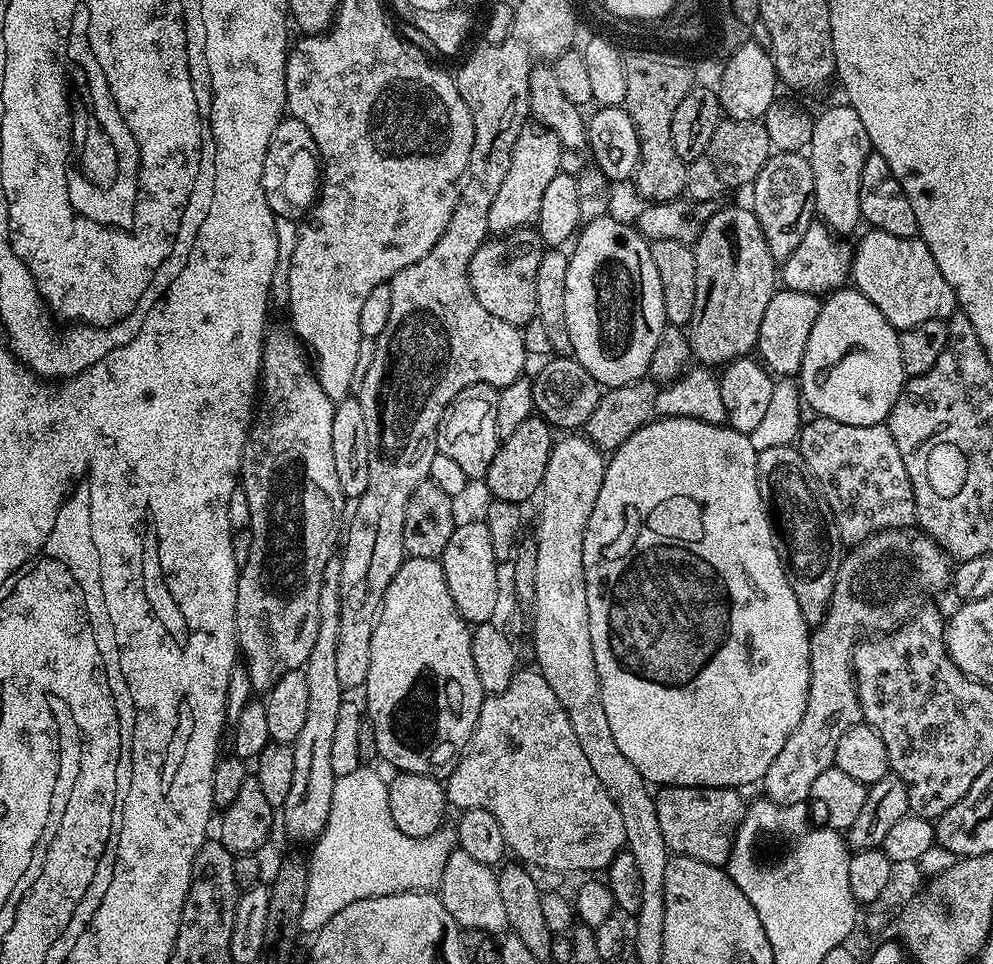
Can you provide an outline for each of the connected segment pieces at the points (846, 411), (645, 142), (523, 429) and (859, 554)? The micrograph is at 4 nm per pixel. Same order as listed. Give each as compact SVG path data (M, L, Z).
M841 286L831 294L823 297L818 318L814 318L814 326L810 330L810 338L806 342L806 354L802 358L802 366L798 373L800 394L805 405L813 409L815 415L834 418L838 422L846 422L850 426L874 426L887 421L894 402L898 402L898 394L904 388L906 379L902 370L902 350L898 346L900 332L854 286Z
M631 55L627 59L628 98L622 107L630 114L634 130L638 130L640 164L636 167L634 185L644 202L663 202L685 195L688 186L688 164L678 158L674 150L674 138L670 126L674 122L674 110L690 94L688 81L693 78L693 65L683 55L669 62L668 56Z
M535 414L526 418L514 434L503 437L500 449L494 454L494 462L490 462L490 470L486 477L486 485L495 499L505 500L523 505L532 495L541 491L546 462L550 462L550 454L554 450L554 432L548 423Z
M915 527L887 528L868 536L861 544L851 545L843 553L834 582L834 594L830 594L826 618L822 618L822 622L811 629L808 638L810 686L806 710L802 714L802 722L794 726L794 734L786 738L786 746L778 750L778 758L774 758L774 762L770 762L770 770L766 770L762 787L767 799L782 806L790 806L805 803L811 797L818 774L834 765L834 750L838 747L838 738L842 738L842 734L846 734L850 726L861 723L862 720L856 678L852 675L852 651L861 640L873 634L887 634L901 628L920 611L925 602L931 601L928 600L931 596L936 596L943 588L949 587L953 571L954 564L948 553L943 552L931 536L924 535Z

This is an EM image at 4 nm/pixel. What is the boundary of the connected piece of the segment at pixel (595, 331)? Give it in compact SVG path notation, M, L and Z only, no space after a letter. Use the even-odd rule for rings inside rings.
M614 216L594 218L579 229L570 248L566 270L566 330L570 330L572 356L586 366L590 375L605 389L633 384L648 376L650 358L666 326L662 282L654 266L652 245L631 223L623 224Z

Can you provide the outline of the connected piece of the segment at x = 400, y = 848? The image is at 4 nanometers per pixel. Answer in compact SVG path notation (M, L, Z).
M362 766L351 774L338 776L330 806L330 818L322 830L320 839L311 845L306 903L302 905L301 933L320 932L322 926L326 926L326 922L330 922L330 918L334 918L338 910L350 906L350 902L375 896L393 896L399 892L427 892L439 889L442 870L446 870L446 858L450 858L455 847L456 833L448 826L426 838L410 838L410 834L402 834L402 830L394 826L394 818L390 818L388 780L380 777L372 766Z

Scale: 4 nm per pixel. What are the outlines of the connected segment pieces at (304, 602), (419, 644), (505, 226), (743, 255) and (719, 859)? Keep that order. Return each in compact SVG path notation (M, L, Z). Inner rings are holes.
M269 331L264 338L264 359L260 365L259 387L262 389L262 403L255 409L254 419L248 430L248 437L242 450L240 459L240 475L238 477L239 487L244 488L246 500L250 508L250 529L253 534L253 545L250 546L249 558L246 559L244 567L239 569L236 577L236 643L242 653L242 663L248 672L252 683L253 693L266 694L282 678L282 674L290 674L303 669L304 664L310 658L310 650L314 650L314 638L318 638L318 594L322 594L322 582L326 562L334 558L338 541L342 536L342 521L344 516L344 503L346 497L338 486L338 470L334 470L334 450L330 446L330 434L334 427L334 402L322 390L314 371L313 361L306 351L300 339L291 331L272 332Z
M408 558L404 565L394 574L390 586L386 586L384 601L380 607L380 619L376 622L374 638L370 638L370 674L366 674L366 682L362 689L363 703L366 705L366 716L374 730L376 750L379 759L393 764L396 772L409 772L410 774L426 774L437 778L447 778L458 766L460 756L466 750L470 738L476 729L478 714L482 710L482 702L486 695L482 682L478 682L478 670L474 670L474 654L470 654L472 641L472 628L467 620L458 614L458 606L454 606L454 598L450 598L450 586L446 586L446 574L442 570L439 560L430 558Z
M535 122L525 124L510 154L510 170L506 170L506 178L502 178L502 186L490 206L489 233L507 234L535 225L542 206L542 193L546 191L546 185L561 172L563 164L560 163L564 156L566 150L558 142L558 134L554 134L554 130Z
M717 207L716 213L704 223L700 230L700 236L694 245L696 254L696 289L694 290L694 314L686 329L688 333L688 345L693 357L704 366L723 366L731 364L734 360L747 357L751 348L755 349L758 345L758 330L762 326L762 314L766 314L766 306L770 306L770 298L778 290L778 261L770 254L770 248L766 246L762 226L758 226L758 218L754 215L751 207L744 208L724 208Z
M664 786L655 793L654 799L658 810L658 827L662 830L662 838L666 838L669 853L686 858L694 858L698 862L727 865L732 843L736 837L738 826L744 817L746 800L734 788L678 788Z

